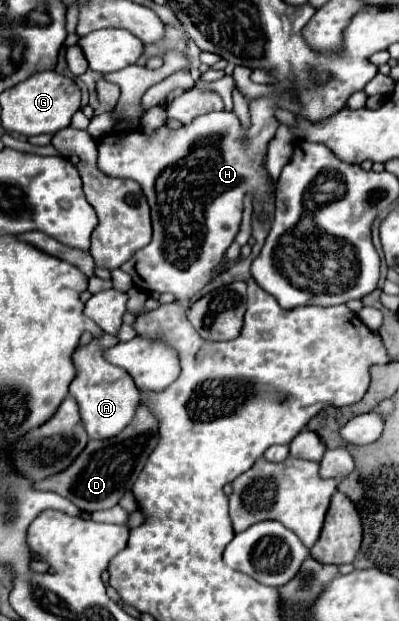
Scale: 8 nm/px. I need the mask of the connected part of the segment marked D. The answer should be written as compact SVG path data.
M141 404L135 412L135 418L123 428L123 432L107 440L89 440L79 458L75 458L75 462L71 462L67 470L61 470L59 474L45 478L43 482L37 482L35 488L57 492L87 514L109 510L121 500L125 492L131 490L131 486L139 478L149 454L157 444L157 424L159 422L155 420L155 416Z

